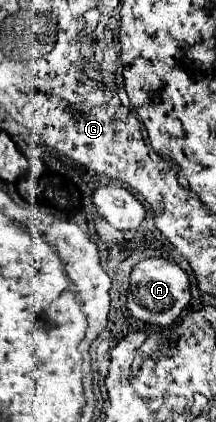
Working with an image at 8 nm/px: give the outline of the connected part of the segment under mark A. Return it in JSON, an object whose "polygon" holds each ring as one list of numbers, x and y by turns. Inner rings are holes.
{"polygon":[[151,258,151,260,139,262,133,268,131,278,129,278,127,308,135,318,139,318,151,326,167,328,179,318,181,310,189,304,189,300,191,300,189,278,181,266,161,260,161,258]]}

